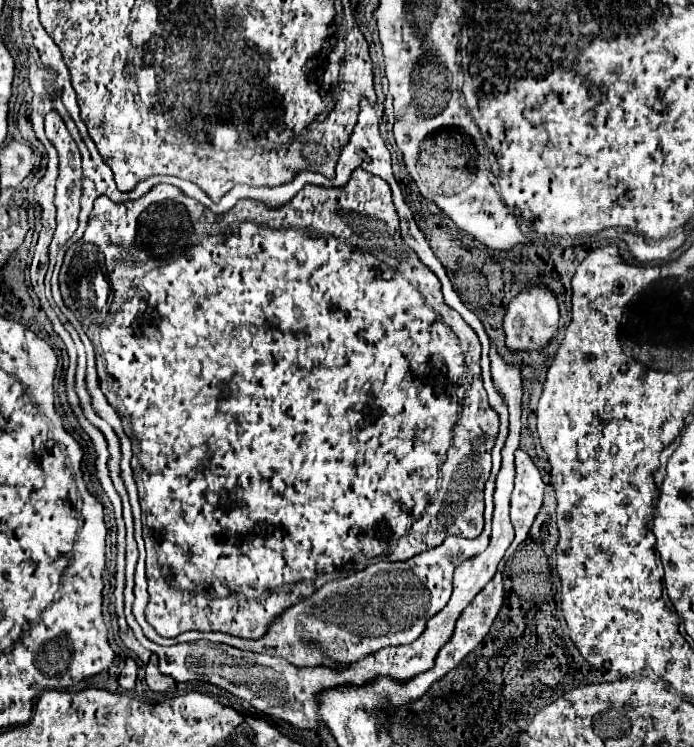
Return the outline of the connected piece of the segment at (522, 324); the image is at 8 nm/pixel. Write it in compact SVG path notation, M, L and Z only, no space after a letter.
M535 287L529 291L519 293L509 305L505 313L505 323L503 323L505 335L507 335L507 349L511 353L533 353L533 351L543 351L551 339L555 339L557 329L559 329L559 307L555 293L545 289L545 287Z

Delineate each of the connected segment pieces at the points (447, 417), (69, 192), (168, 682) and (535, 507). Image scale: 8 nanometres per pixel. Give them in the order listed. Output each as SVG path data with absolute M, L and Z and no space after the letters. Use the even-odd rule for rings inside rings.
M357 169L345 187L327 189L327 187L307 185L301 191L301 195L294 197L283 209L267 209L251 199L241 199L227 212L225 223L217 223L217 227L213 227L213 231L209 231L209 235L205 235L205 239L201 239L197 247L191 247L191 245L183 245L183 243L191 243L193 225L189 221L191 219L189 211L185 211L185 205L177 205L177 187L161 183L137 201L113 203L105 195L99 197L89 215L89 225L85 235L67 249L65 263L59 273L61 295L67 307L85 307L85 297L89 297L89 293L91 295L95 293L93 279L97 275L97 261L95 261L97 251L103 253L105 281L109 285L109 295L105 303L99 303L97 295L93 297L97 301L97 307L111 307L113 289L117 297L123 295L127 301L123 303L117 301L117 305L113 305L115 307L113 321L109 321L107 327L101 327L95 333L93 345L97 349L97 375L101 381L101 391L107 395L109 405L115 407L117 413L125 417L125 421L129 421L129 431L125 433L133 443L133 459L131 459L133 479L137 483L141 497L143 527L149 533L145 537L147 551L153 553L147 555L147 567L161 567L161 575L165 575L165 579L169 579L173 587L185 587L185 591L209 591L209 595L217 595L217 597L247 595L249 599L259 597L263 601L273 591L281 591L281 589L289 591L289 587L301 587L301 583L317 583L317 579L327 579L329 583L333 579L349 577L355 571L355 567L367 567L369 563L375 561L389 561L389 551L393 551L393 547L397 547L397 543L401 543L401 539L405 539L405 535L413 531L413 521L417 519L417 515L425 515L425 507L429 507L429 499L437 495L437 485L441 485L445 467L449 467L453 479L489 477L491 463L449 465L449 447L469 447L469 443L473 443L473 435L481 435L481 433L473 433L473 427L485 427L485 423L481 423L485 415L477 415L477 411L485 411L487 393L483 389L481 375L477 379L475 377L469 379L465 365L465 351L459 339L453 333L449 333L449 329L441 323L441 317L425 303L417 287L413 287L395 269L397 255L401 255L401 251L397 251L397 243L393 243L393 231L389 231L389 215L385 215L385 211L373 211L373 215L369 215L369 211L353 211L353 195L381 197L381 193L391 193L389 185L379 177L369 175L363 169ZM359 219L373 219L373 225L369 225L367 229L367 239L361 241L359 241ZM335 233L347 235L347 239L355 247L349 241L335 239ZM167 243L173 243L173 247L175 245L189 247L189 251L177 253L177 249L171 249L171 253L167 253ZM165 255L179 255L179 257L171 257L169 263L165 263ZM379 259L385 259L393 267L389 267ZM137 273L141 273L141 287L137 287L137 291L131 291L131 299L127 299L127 291L123 287L119 289L117 285L121 283L121 277L133 277ZM139 315L141 315L141 323L137 327L139 329L137 335L117 335L117 331L113 331L117 323L133 323L133 319L139 319ZM189 499L193 499L193 511L205 511L205 519L209 519L209 527L213 527L213 543L217 543L217 551L205 545L201 545L201 551L197 551L197 543L193 543L193 535L189 535L189 527L185 527L185 523L181 523L181 515L173 511L173 503L189 503Z
M51 111L45 117L45 131L49 141L55 145L57 153L59 153L59 179L57 179L57 195L55 195L55 207L57 207L57 229L49 247L49 271L53 271L55 265L55 255L59 251L59 245L67 243L69 237L75 233L77 229L77 217L79 217L79 199L81 199L81 177L83 177L83 167L81 167L81 153L77 149L77 143L73 141L73 137L69 135L63 119L59 117L57 111Z
M151 655L151 659L149 659L145 671L147 671L145 681L147 681L147 685L149 685L151 691L159 691L159 693L163 693L163 691L167 691L167 689L173 685L173 679L171 679L171 677L159 673L159 667L157 667L157 655Z
M517 449L515 451L515 489L511 493L511 523L515 527L513 547L525 541L539 509L543 503L543 477L531 457Z

